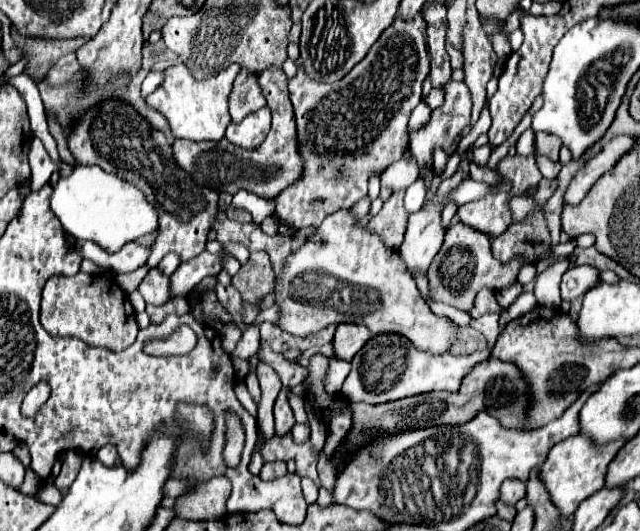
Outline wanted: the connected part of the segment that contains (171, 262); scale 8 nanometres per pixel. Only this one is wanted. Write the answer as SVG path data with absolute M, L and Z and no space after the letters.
M168 253L158 264L158 268L167 276L170 276L181 264L181 259L176 253Z

